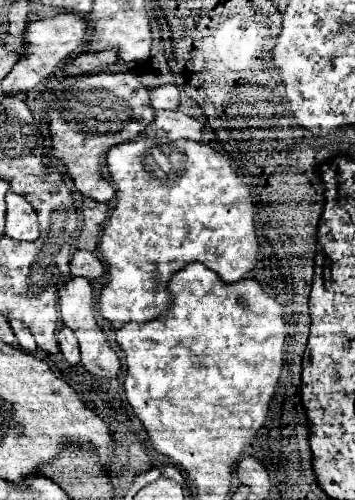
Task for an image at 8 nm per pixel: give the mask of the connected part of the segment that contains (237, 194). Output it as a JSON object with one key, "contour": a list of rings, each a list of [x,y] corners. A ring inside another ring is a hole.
{"contour":[[[140,138],[112,146],[106,162],[108,172],[116,182],[116,208],[104,224],[106,230],[100,238],[100,254],[108,264],[108,284],[102,288],[98,308],[106,320],[148,322],[162,316],[162,312],[170,312],[168,280],[176,274],[176,270],[182,270],[192,262],[202,262],[204,266],[214,268],[228,284],[242,280],[244,274],[256,268],[260,258],[254,196],[248,196],[248,186],[242,184],[242,178],[230,166],[226,156],[208,144],[194,140],[168,142],[158,138]]]}

